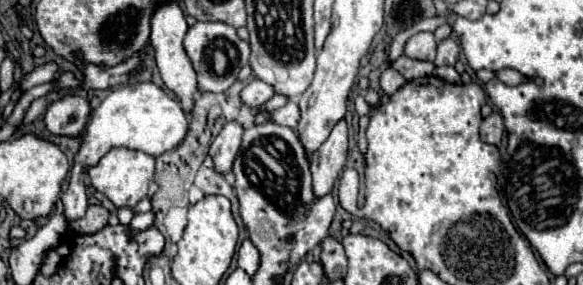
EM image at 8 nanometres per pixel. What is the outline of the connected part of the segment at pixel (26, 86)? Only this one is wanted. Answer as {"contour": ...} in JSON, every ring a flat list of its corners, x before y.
{"contour":[[54,62,34,68,30,74,26,74,26,76,18,82,20,92,26,92,26,90,30,90,30,88,34,88,34,86,38,86,38,84,50,82,52,76,54,76,54,72,56,72,56,64,54,64]]}

